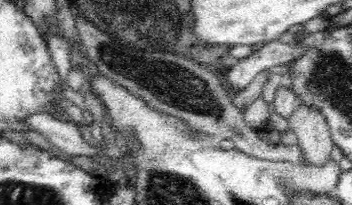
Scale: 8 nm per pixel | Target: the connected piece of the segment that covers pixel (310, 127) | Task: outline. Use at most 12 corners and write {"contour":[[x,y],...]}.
{"contour":[[301,103],[287,121],[299,164],[321,166],[334,143],[325,117]]}

